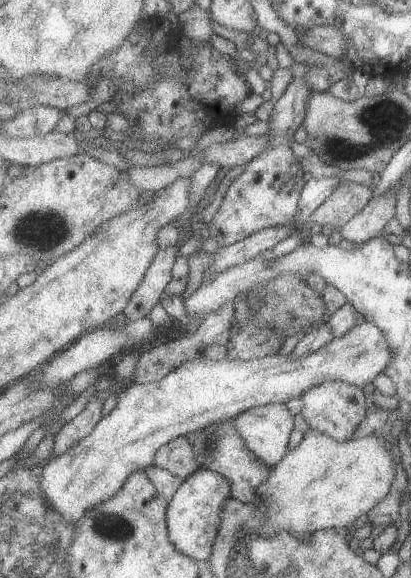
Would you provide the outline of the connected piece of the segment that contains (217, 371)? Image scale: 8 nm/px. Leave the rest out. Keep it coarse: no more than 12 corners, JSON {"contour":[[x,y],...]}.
{"contour":[[376,324],[310,356],[206,357],[118,392],[88,438],[42,467],[78,522],[162,446],[325,382],[377,384]]}

